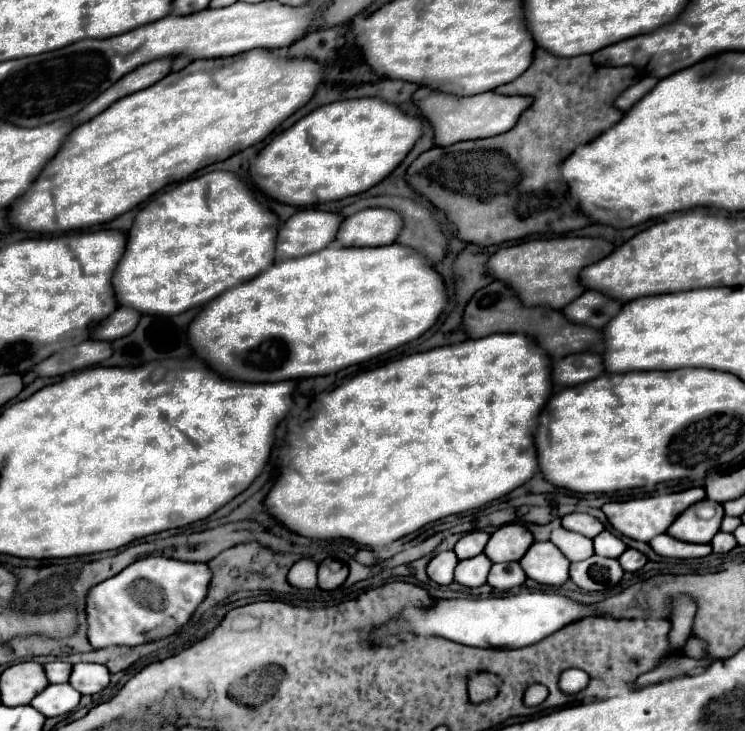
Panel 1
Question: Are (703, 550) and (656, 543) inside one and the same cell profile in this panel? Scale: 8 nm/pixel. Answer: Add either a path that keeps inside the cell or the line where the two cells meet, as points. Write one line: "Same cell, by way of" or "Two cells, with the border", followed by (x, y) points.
Same cell, by way of (679, 553)

